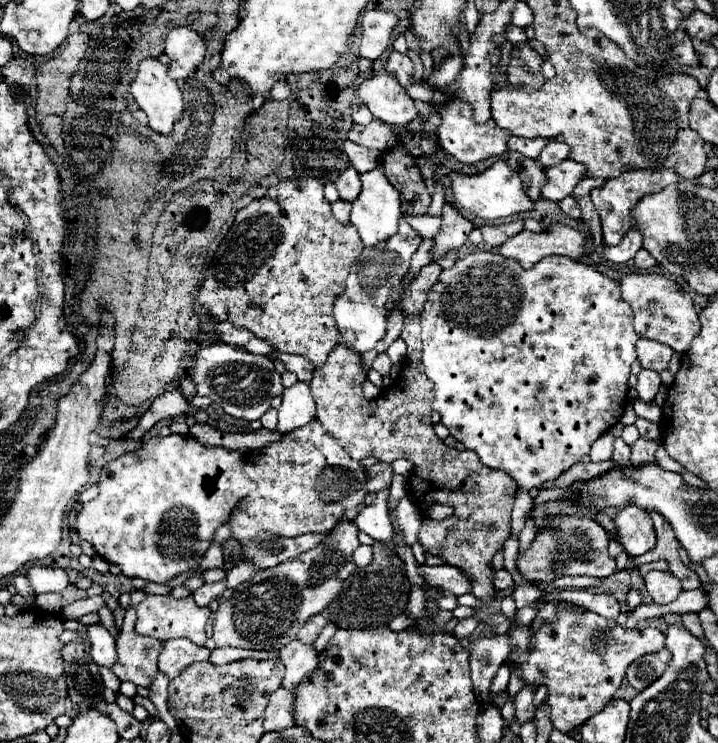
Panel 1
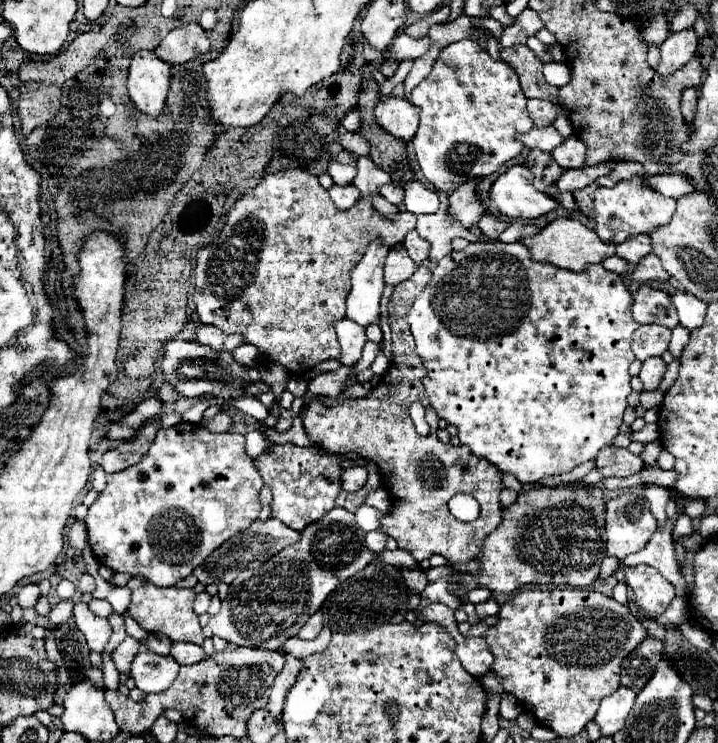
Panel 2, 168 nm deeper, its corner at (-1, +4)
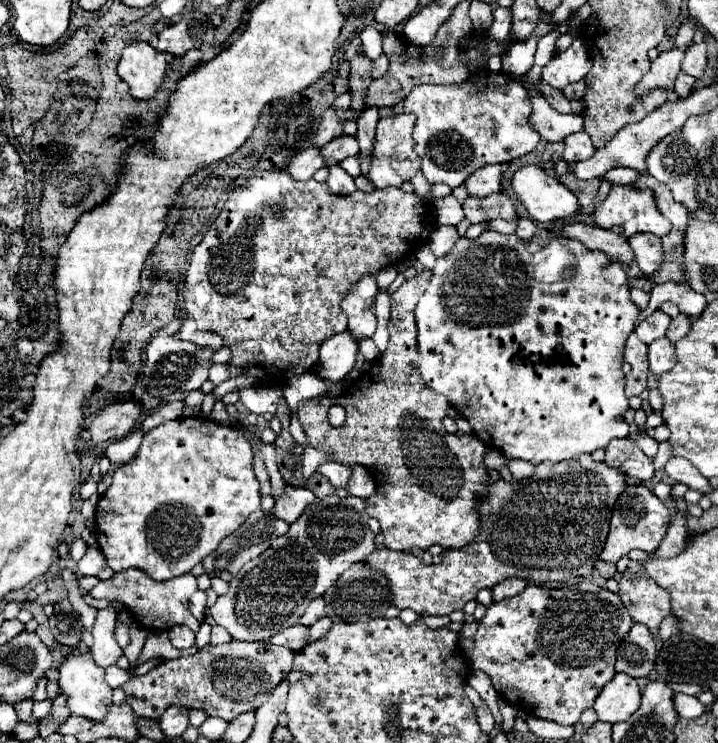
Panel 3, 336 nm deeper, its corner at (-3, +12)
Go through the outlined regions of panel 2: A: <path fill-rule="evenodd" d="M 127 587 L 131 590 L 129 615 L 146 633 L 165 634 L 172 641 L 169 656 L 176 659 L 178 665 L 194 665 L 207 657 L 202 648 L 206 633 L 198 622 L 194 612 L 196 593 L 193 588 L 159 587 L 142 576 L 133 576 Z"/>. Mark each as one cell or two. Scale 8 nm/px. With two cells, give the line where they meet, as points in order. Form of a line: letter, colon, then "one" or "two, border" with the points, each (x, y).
A: two, border (172, 642), (181, 640), (200, 645)

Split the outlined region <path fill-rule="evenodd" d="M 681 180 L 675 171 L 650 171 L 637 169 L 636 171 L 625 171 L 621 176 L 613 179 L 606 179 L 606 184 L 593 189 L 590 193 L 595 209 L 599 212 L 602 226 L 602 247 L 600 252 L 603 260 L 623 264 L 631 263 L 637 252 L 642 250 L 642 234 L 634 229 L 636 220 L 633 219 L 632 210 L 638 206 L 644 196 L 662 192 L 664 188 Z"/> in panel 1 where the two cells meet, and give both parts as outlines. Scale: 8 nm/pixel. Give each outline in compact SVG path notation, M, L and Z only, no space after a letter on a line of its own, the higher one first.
M637 169L636 171L625 171L621 176L613 179L606 179L606 184L593 189L590 193L595 209L599 212L602 226L602 246L620 244L621 239L634 229L636 220L633 219L632 210L638 206L644 196L662 192L664 188L681 180L675 171L650 171Z
M632 229L627 233L620 244L604 245L600 248L603 260L607 262L615 262L615 264L623 264L623 262L631 263L637 252L642 250L642 234L636 229Z

